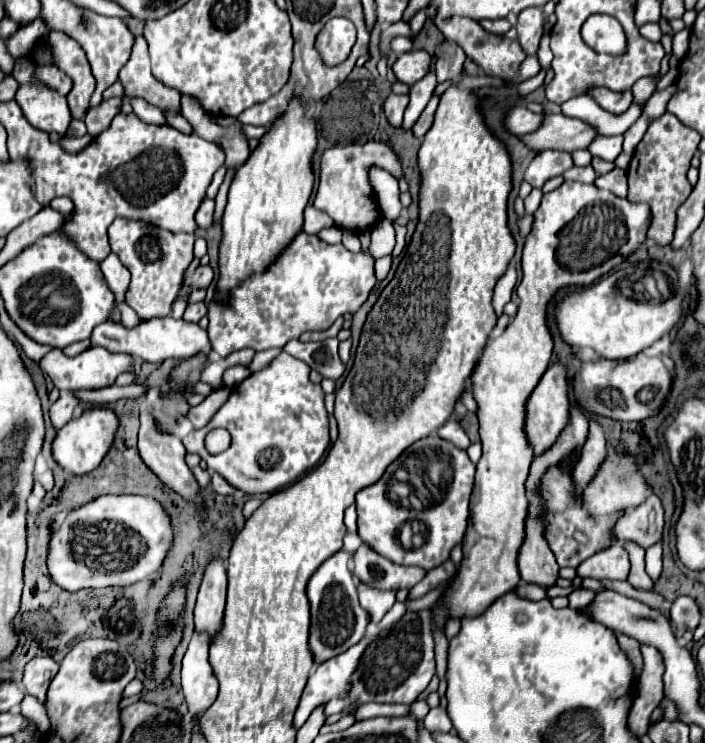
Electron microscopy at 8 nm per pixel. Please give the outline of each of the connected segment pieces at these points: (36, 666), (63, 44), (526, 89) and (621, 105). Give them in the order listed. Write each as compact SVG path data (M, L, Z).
M36 656L26 664L22 684L30 696L46 704L46 690L52 682L52 676L56 676L56 672L58 672L58 664L50 660L50 656Z
M54 30L42 36L40 42L42 46L48 46L52 54L52 64L62 72L66 72L74 82L74 88L68 92L68 106L70 106L72 118L84 118L90 94L96 84L84 50L68 34L54 32Z
M541 69L541 71L536 76L521 82L517 86L519 96L524 98L528 94L535 91L538 87L544 85L545 76L546 71Z
M594 88L594 90L590 90L590 94L610 114L622 114L632 104L632 92L630 90L626 90L626 92L610 92L608 88Z

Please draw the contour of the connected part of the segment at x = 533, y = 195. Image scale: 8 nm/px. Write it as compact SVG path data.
M532 190L532 192L524 198L524 210L526 210L526 214L534 214L534 212L536 212L536 206L538 206L540 198L542 198L542 192L540 192L540 190Z

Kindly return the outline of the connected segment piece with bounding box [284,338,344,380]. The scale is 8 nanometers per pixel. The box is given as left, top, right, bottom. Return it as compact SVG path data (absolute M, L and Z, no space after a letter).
M330 338L324 342L300 342L290 340L284 346L284 352L306 362L312 370L318 370L324 378L340 378L344 374L344 364L338 356L338 340Z

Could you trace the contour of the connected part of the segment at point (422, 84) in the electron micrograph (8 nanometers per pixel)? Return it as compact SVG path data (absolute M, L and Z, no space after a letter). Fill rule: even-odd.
M433 56L433 61L430 67L430 72L410 88L410 104L404 112L404 122L402 122L402 128L404 130L410 130L414 126L414 122L418 120L418 116L422 114L422 110L426 108L428 100L432 98L434 94L434 88L436 88L436 74L435 74L435 62L436 56Z

